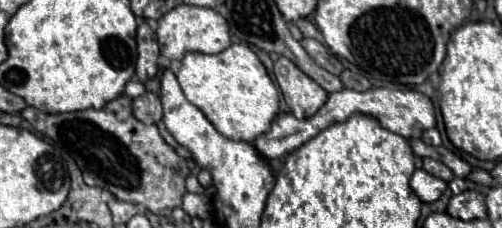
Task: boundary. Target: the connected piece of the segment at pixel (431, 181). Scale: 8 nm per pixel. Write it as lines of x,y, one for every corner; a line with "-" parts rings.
416,169
412,179
410,179
410,189
416,193
416,197
424,203
432,203
436,199
440,199
440,195
444,193
446,189
446,181
426,173
424,169

